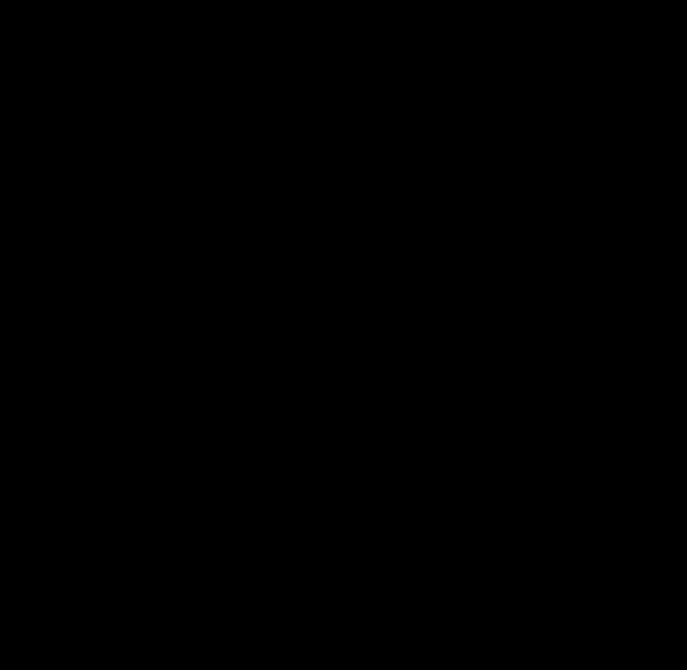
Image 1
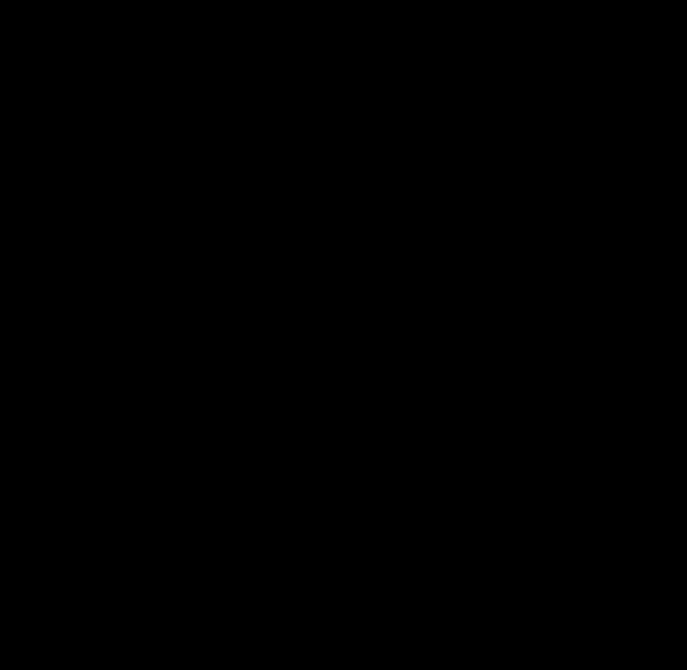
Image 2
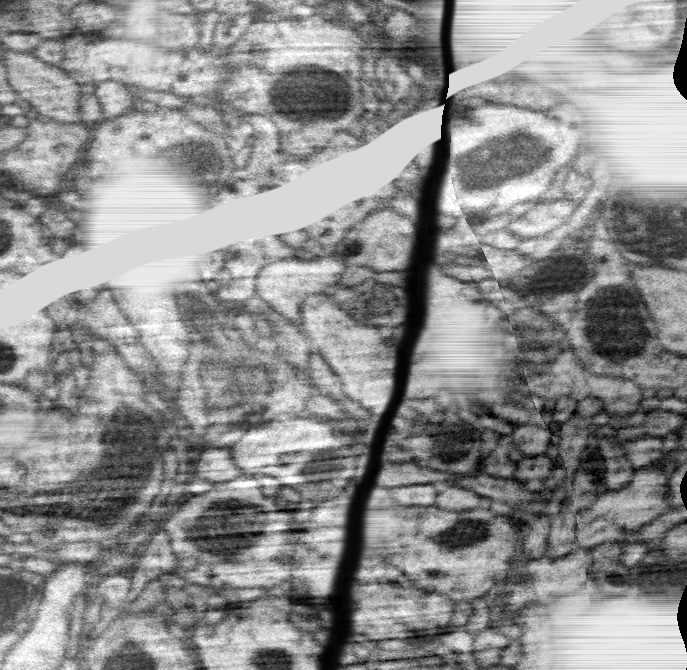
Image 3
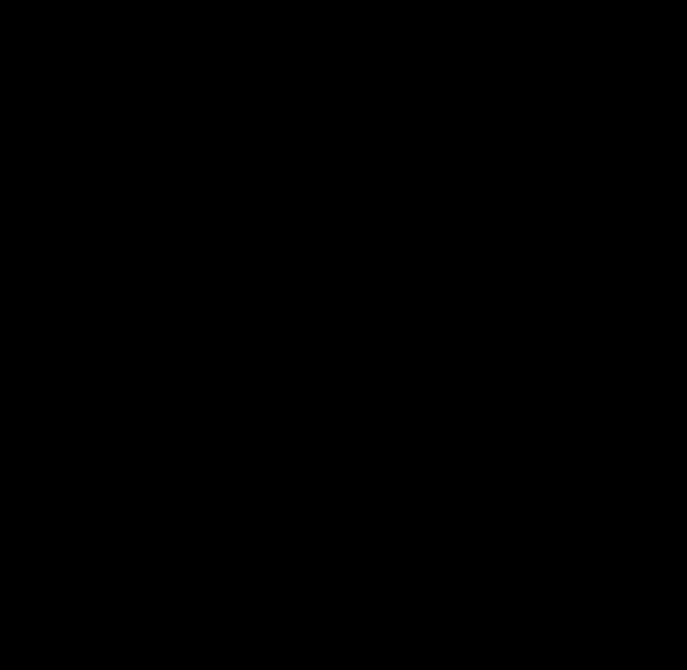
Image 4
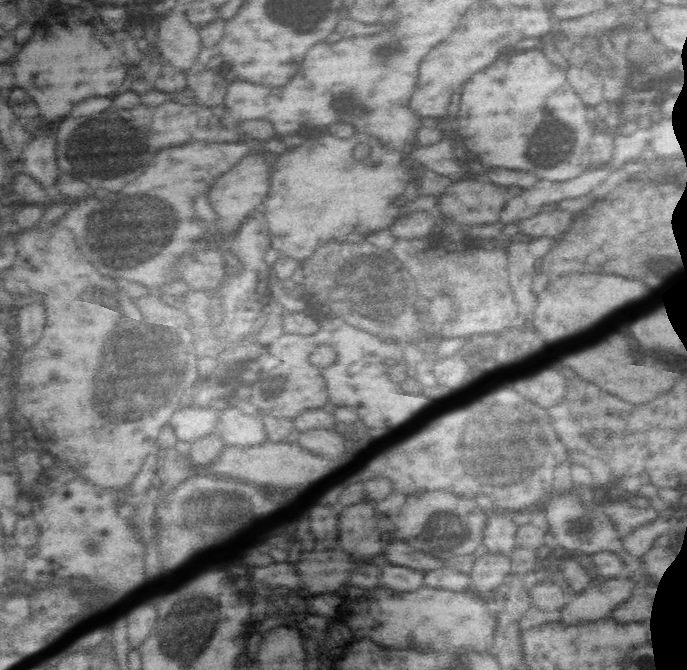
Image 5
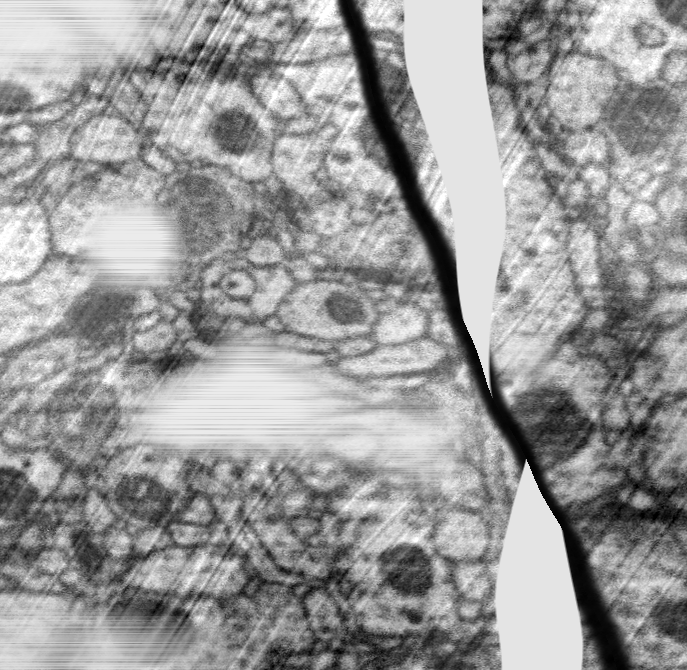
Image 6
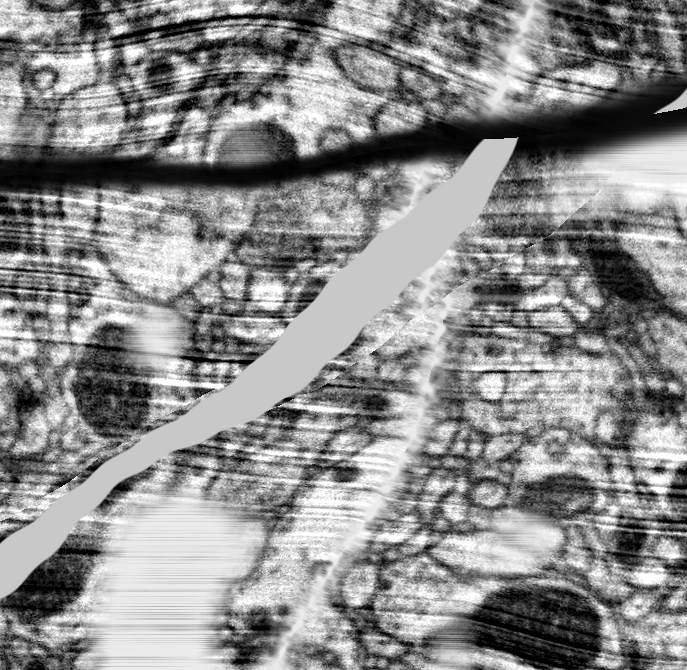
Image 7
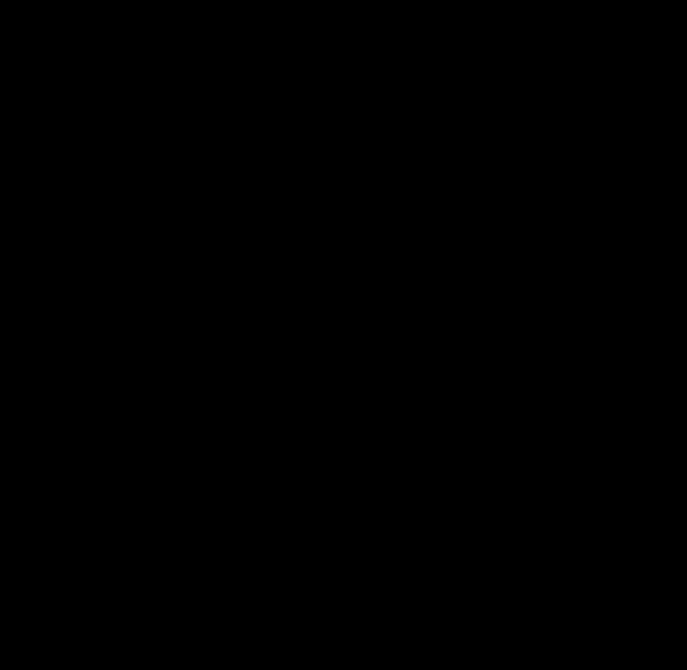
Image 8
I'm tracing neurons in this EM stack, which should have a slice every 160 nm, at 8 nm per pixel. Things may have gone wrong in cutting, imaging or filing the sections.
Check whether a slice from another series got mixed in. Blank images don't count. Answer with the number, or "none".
none

